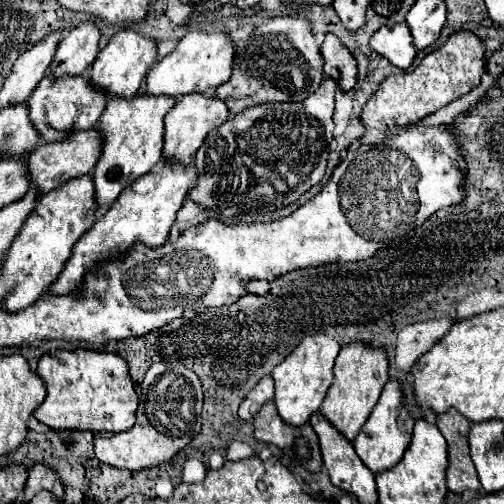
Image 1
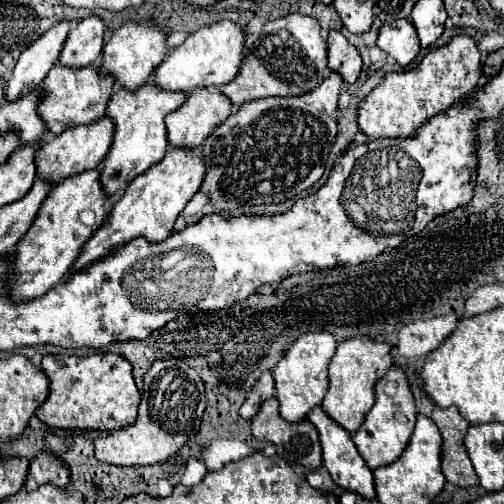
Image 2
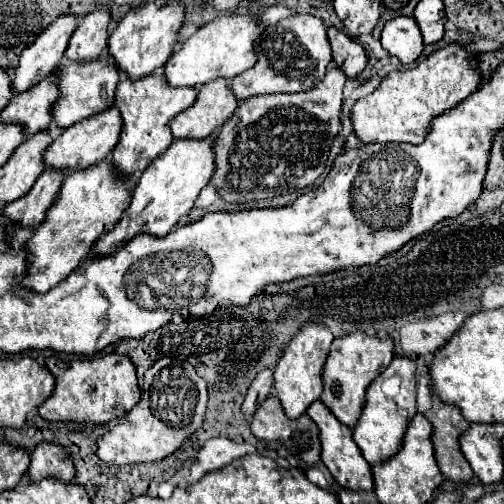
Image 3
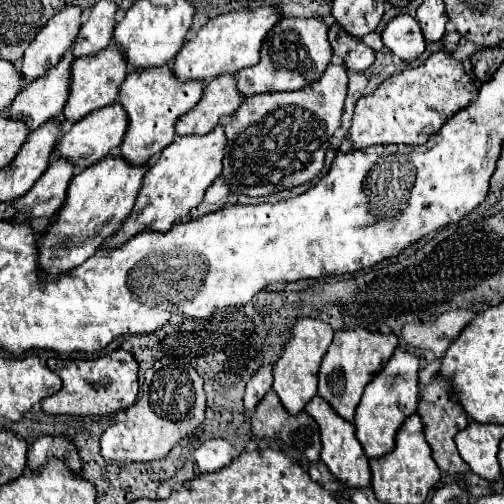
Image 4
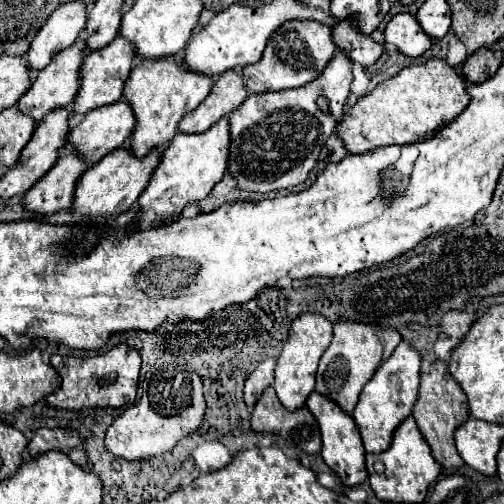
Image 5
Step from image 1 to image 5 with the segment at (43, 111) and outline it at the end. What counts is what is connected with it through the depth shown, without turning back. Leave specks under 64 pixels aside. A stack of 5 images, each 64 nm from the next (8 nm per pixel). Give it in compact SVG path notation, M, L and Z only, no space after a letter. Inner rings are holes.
M116 36L112 40L112 44L104 46L102 50L94 50L84 58L82 70L80 70L80 90L74 98L74 114L86 114L94 108L106 106L106 104L114 104L122 98L122 90L124 90L124 82L128 80L128 72L132 68L132 60L134 60L136 52L132 52L132 44L128 44L128 40L124 40L122 36Z

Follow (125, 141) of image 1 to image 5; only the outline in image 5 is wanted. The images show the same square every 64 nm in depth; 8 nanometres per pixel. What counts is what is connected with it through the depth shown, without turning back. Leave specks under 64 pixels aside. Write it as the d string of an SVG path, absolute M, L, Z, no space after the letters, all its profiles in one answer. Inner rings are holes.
M168 56L168 60L136 60L124 86L124 98L136 114L136 128L130 140L132 152L142 158L152 148L164 148L176 136L178 122L210 94L212 84L212 76L184 68L182 58L176 56Z

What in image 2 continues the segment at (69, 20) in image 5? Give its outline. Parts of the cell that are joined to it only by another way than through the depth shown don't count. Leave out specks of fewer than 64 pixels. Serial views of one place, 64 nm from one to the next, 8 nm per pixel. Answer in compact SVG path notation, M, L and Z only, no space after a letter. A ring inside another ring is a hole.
M68 20L54 24L48 32L44 32L44 36L40 36L20 54L16 68L12 72L14 76L8 80L6 86L8 92L6 96L10 100L18 100L20 96L26 96L44 80L44 76L50 72L50 68L60 56L60 48L64 46L64 40L70 32L70 24L72 22Z

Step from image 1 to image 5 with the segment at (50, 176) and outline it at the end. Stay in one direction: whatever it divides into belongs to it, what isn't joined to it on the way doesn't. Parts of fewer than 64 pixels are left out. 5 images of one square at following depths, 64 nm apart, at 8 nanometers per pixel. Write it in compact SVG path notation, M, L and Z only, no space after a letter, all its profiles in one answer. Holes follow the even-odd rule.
M118 100L108 108L96 108L96 112L88 112L82 122L70 130L68 142L74 144L74 150L88 162L96 164L112 150L120 148L132 128L136 126L136 116L132 116L132 108Z

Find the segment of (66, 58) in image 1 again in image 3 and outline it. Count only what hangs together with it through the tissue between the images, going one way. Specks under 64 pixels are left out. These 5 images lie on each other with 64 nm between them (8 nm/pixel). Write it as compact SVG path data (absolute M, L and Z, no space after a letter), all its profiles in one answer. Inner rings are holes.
M96 6L84 16L80 26L70 38L66 56L76 62L86 62L98 58L108 48L108 26L110 26L110 6Z

